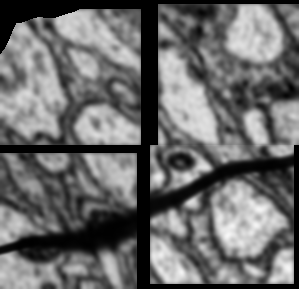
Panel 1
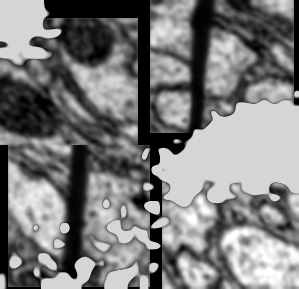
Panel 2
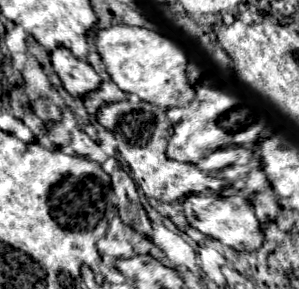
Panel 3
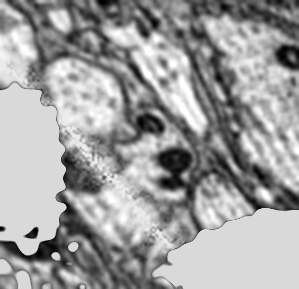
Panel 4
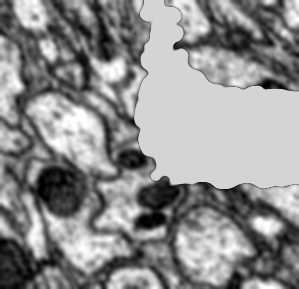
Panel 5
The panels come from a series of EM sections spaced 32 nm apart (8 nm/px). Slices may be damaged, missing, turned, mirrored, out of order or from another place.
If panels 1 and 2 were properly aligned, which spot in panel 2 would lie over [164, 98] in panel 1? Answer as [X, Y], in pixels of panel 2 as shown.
[298, 221]

